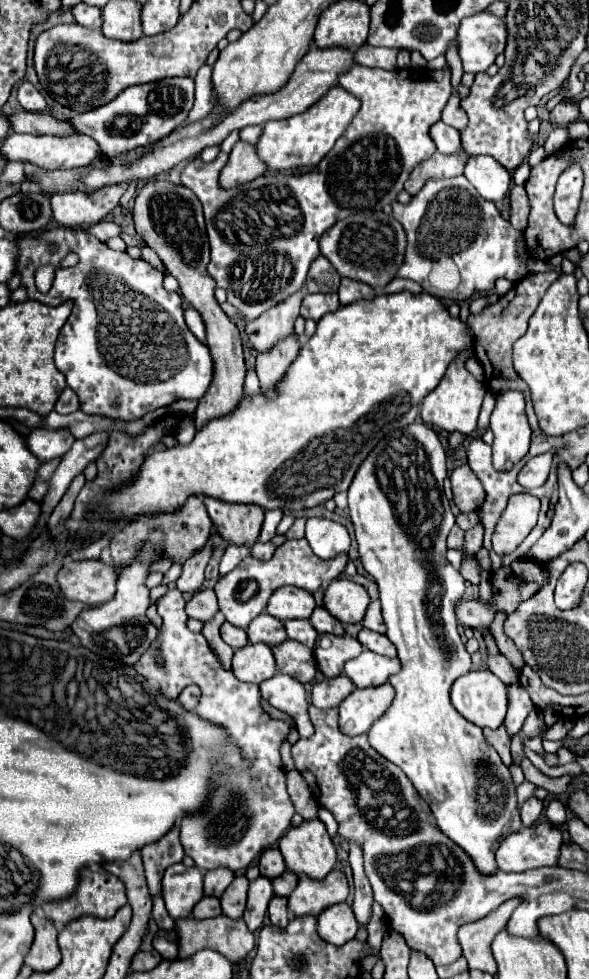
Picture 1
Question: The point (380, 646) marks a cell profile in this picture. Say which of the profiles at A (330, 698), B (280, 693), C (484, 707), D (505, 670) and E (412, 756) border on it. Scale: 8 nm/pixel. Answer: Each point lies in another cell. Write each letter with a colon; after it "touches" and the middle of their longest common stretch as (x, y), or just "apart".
A: apart
B: apart
C: apart
D: apart
E: touches (392, 643)

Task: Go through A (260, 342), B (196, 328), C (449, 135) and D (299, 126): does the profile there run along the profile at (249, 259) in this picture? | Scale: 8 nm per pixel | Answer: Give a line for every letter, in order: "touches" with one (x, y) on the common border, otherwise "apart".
A: touches (274, 305)
B: apart
C: touches (431, 136)
D: touches (349, 122)

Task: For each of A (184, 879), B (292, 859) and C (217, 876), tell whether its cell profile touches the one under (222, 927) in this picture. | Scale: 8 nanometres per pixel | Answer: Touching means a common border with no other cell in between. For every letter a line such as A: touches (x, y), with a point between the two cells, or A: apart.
A: touches (183, 918)
B: apart
C: apart

